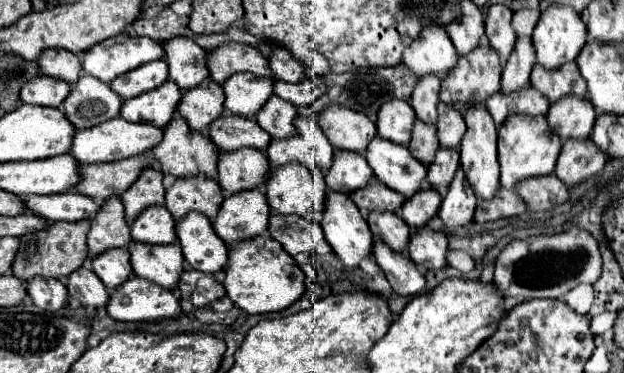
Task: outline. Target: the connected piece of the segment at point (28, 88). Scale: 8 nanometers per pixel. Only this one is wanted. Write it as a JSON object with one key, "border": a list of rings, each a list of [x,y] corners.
{"border":[[[38,75],[22,85],[20,101],[30,105],[42,105],[42,107],[60,107],[68,91],[70,91],[70,85],[66,81]]]}

